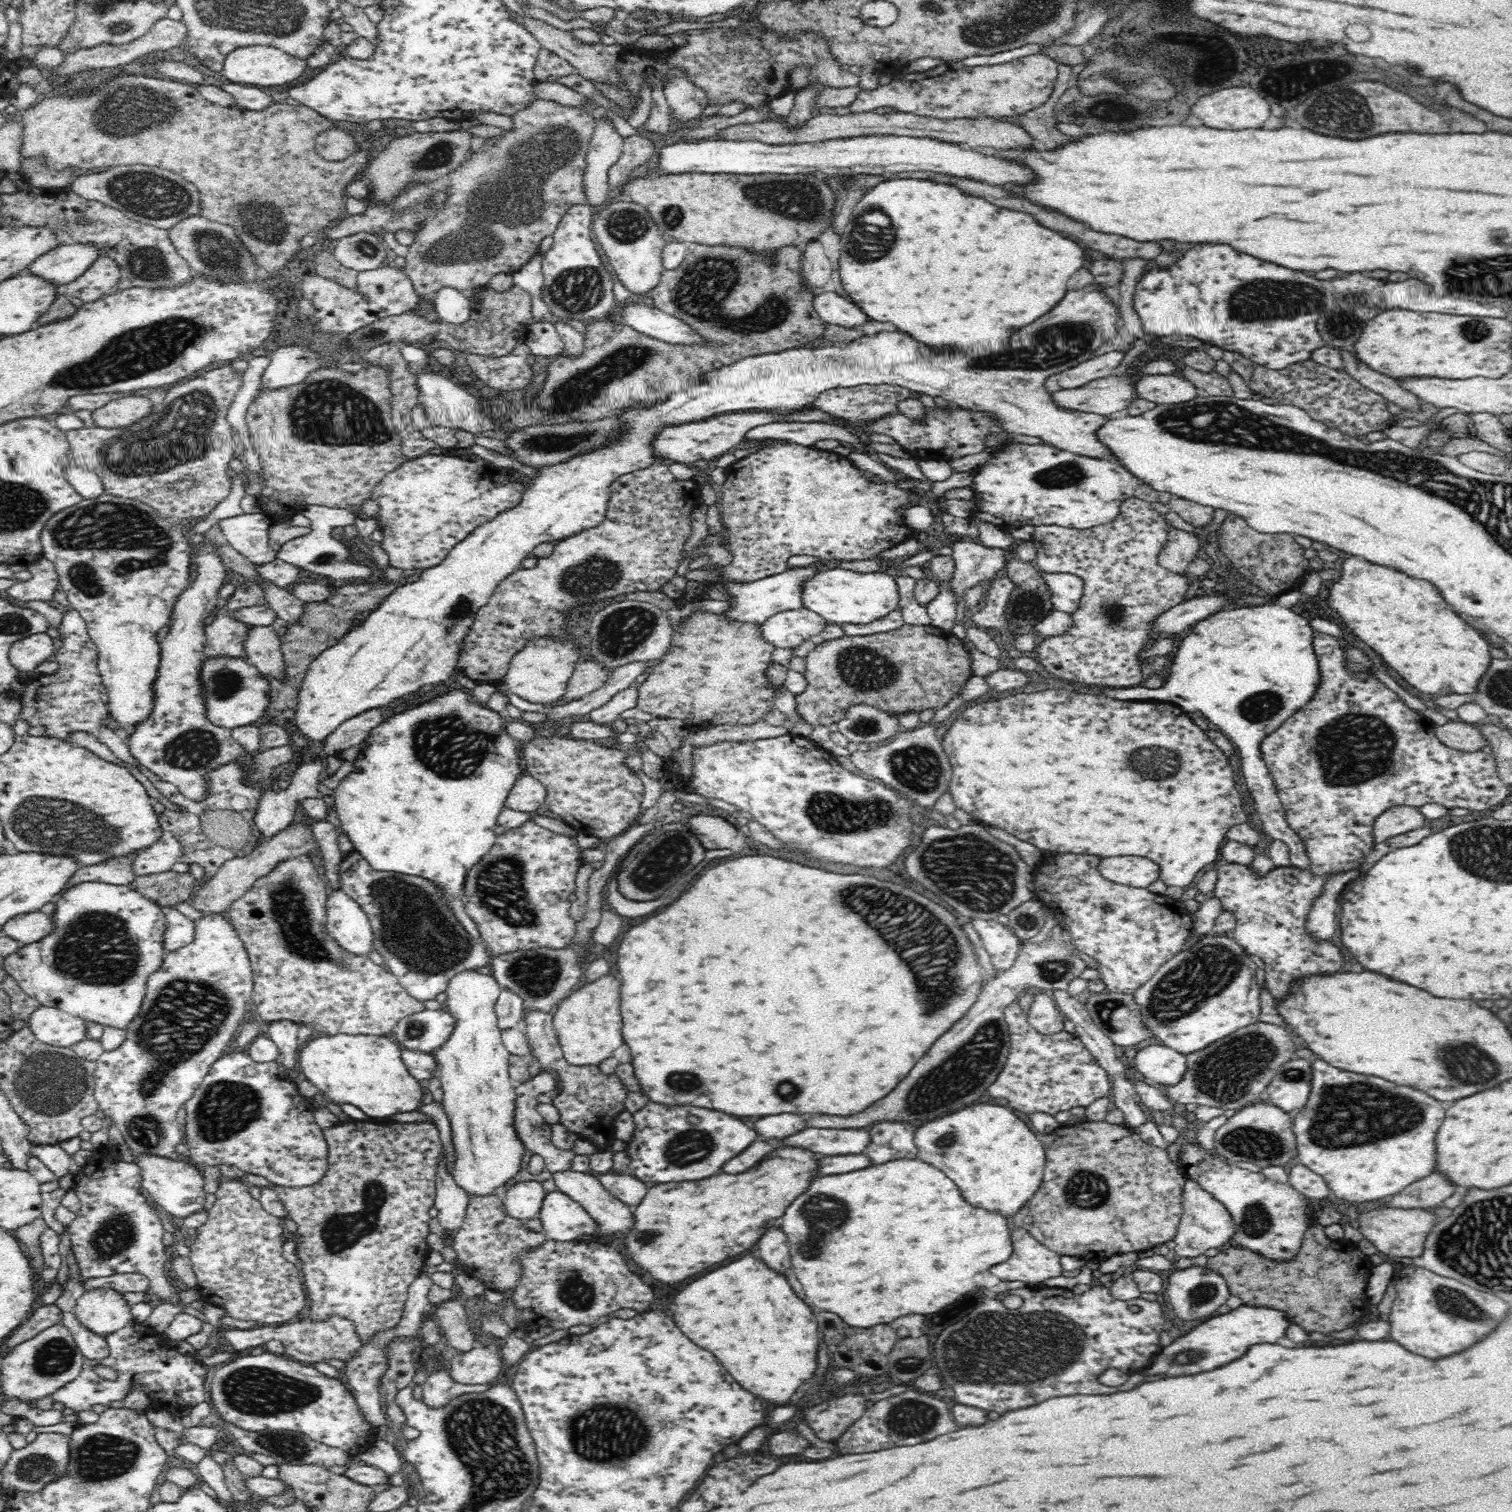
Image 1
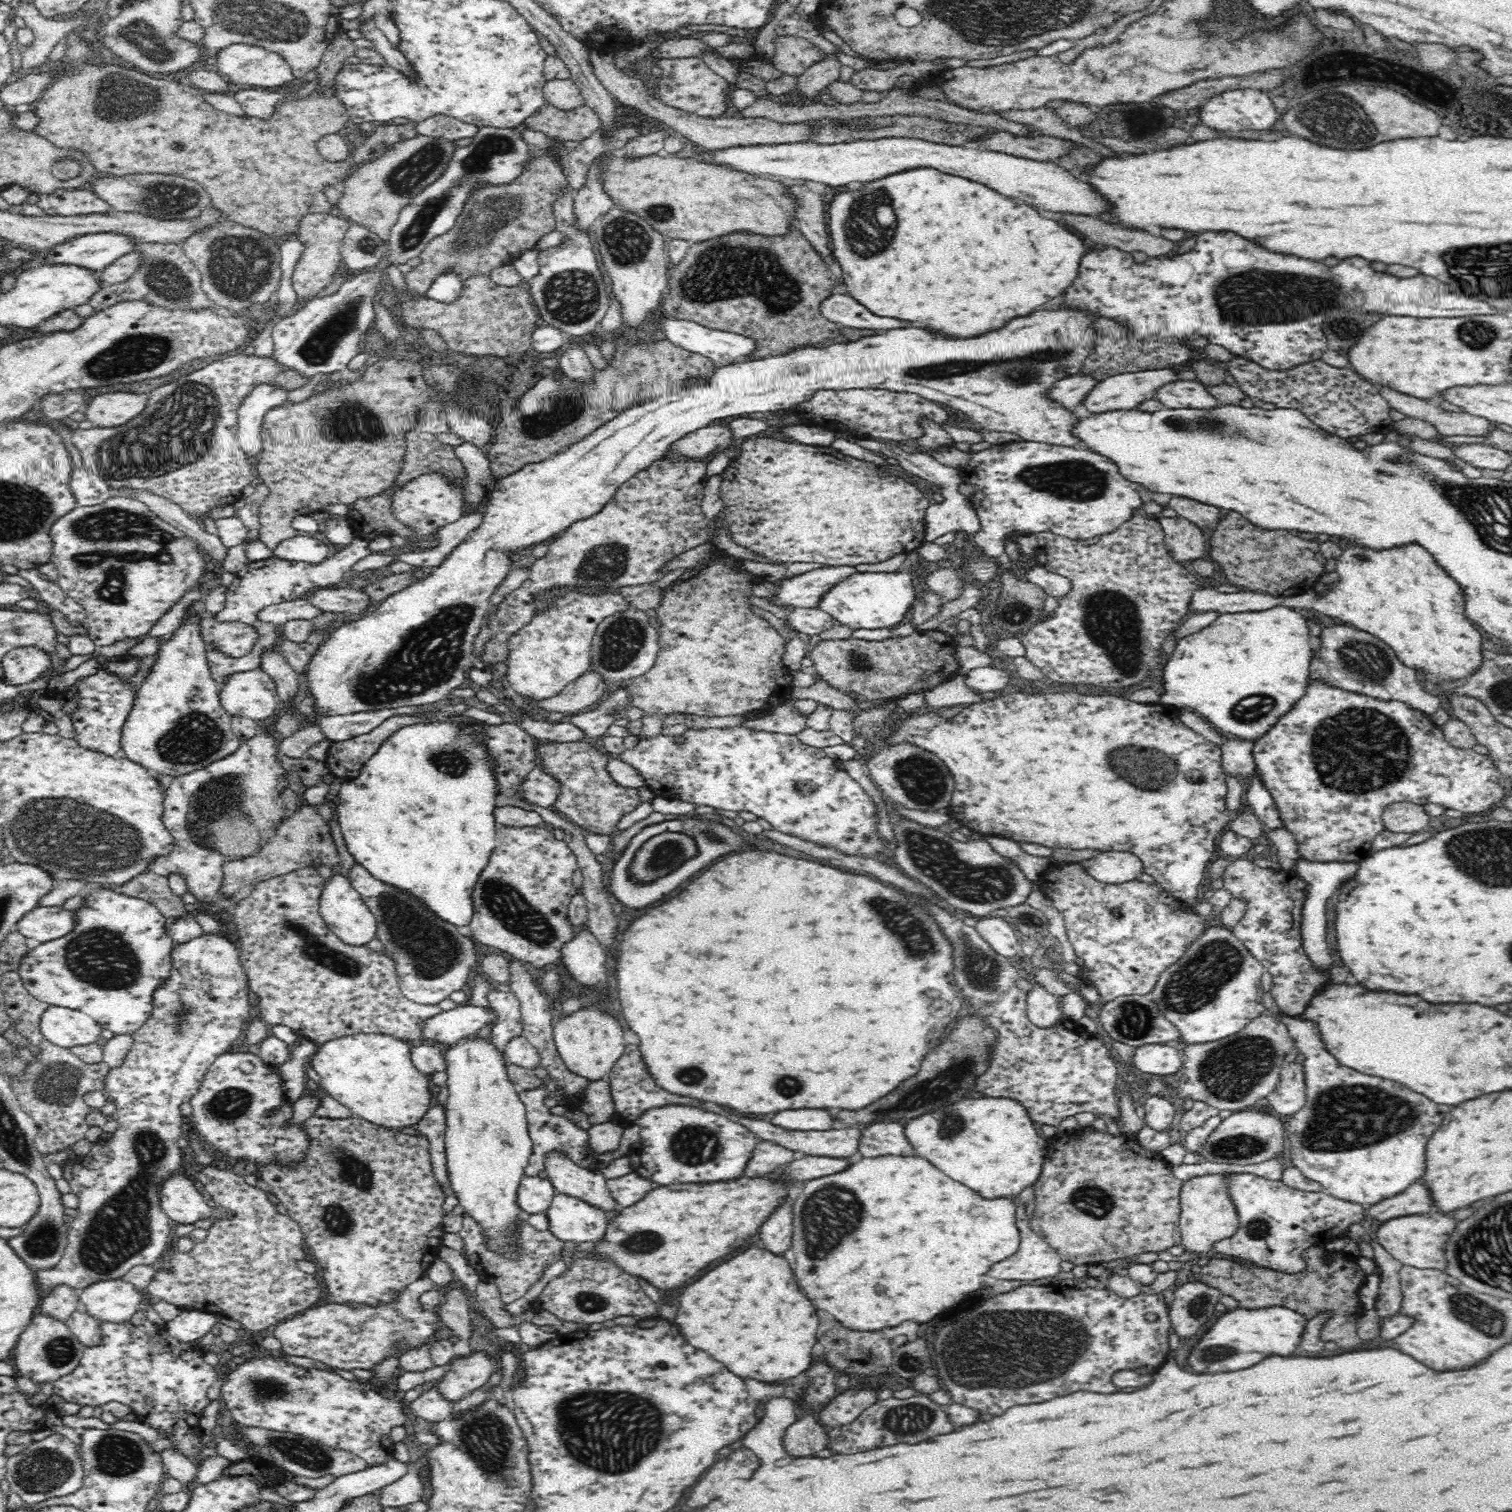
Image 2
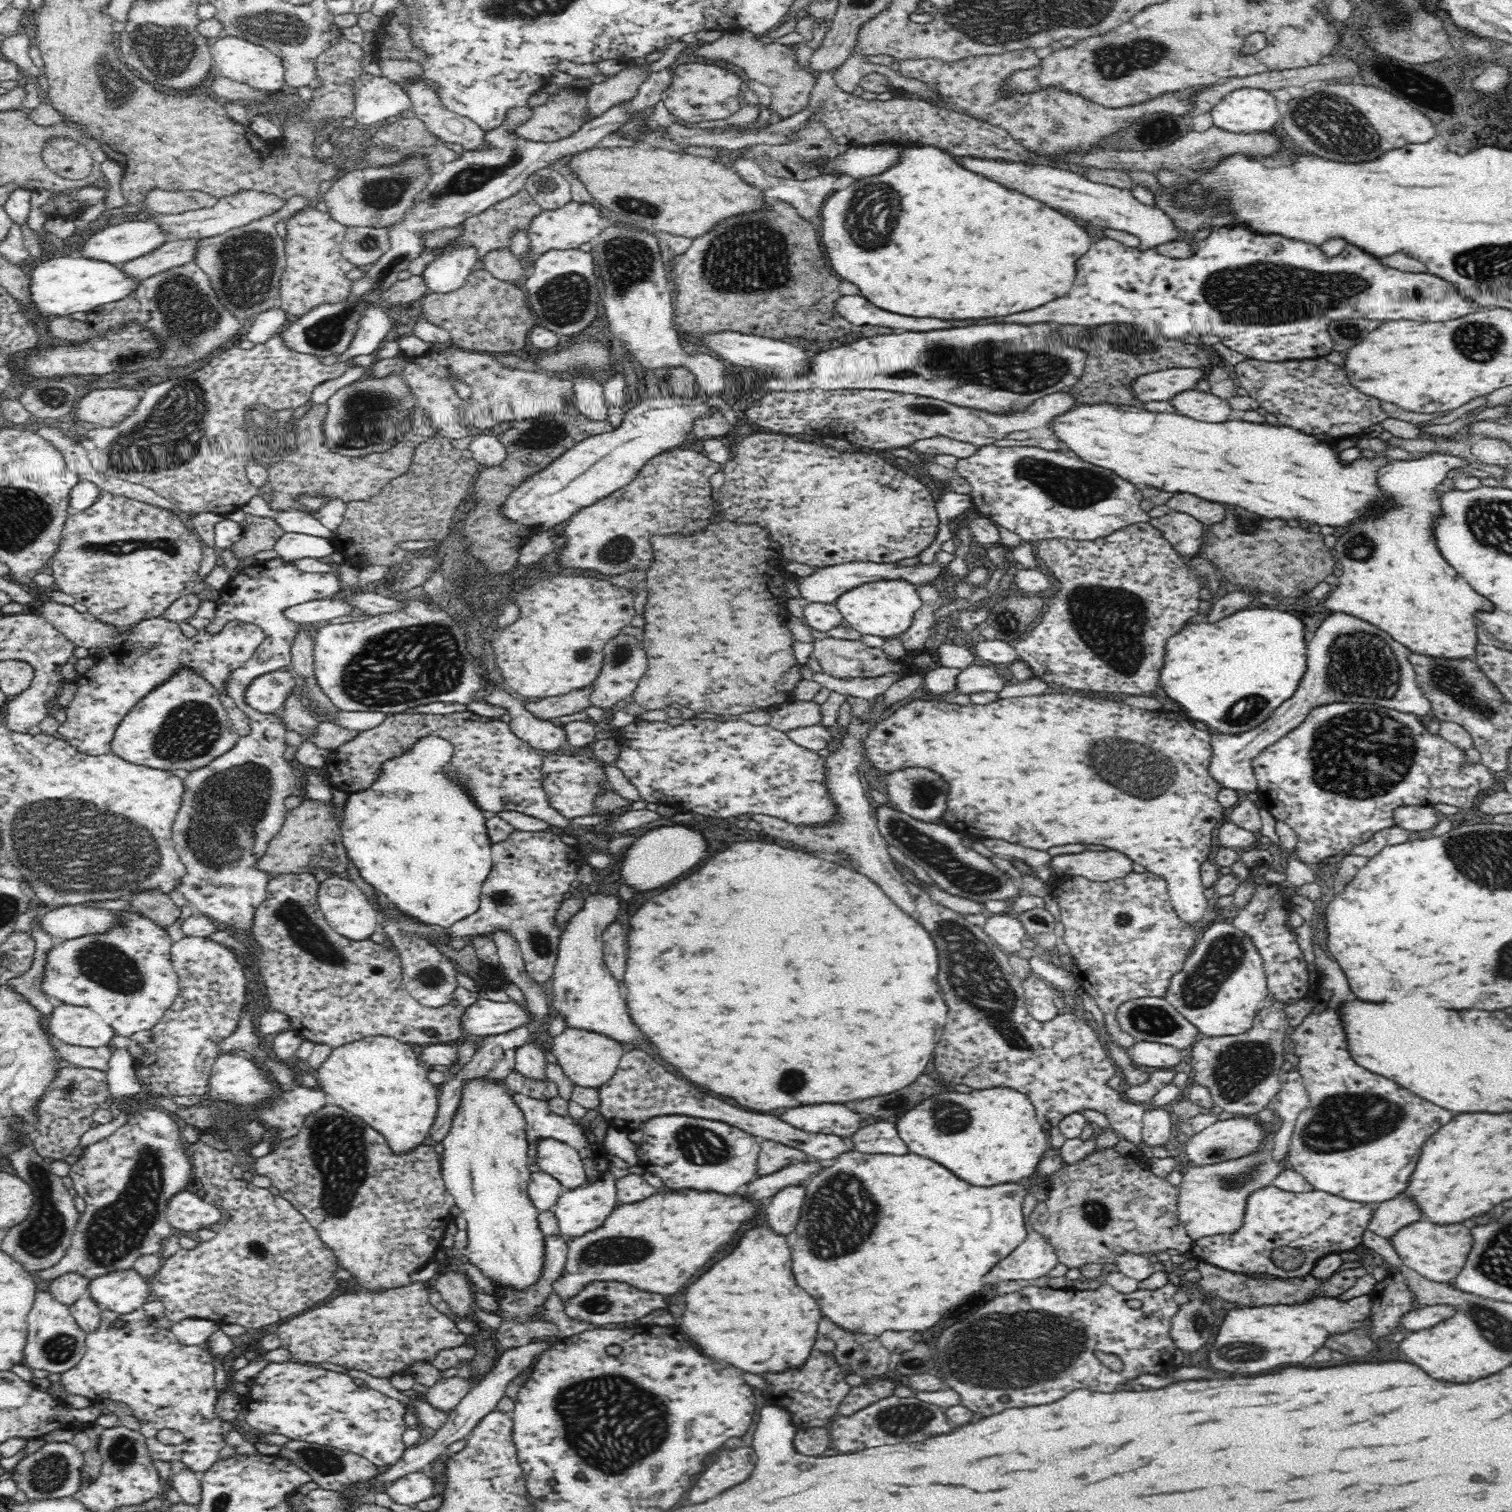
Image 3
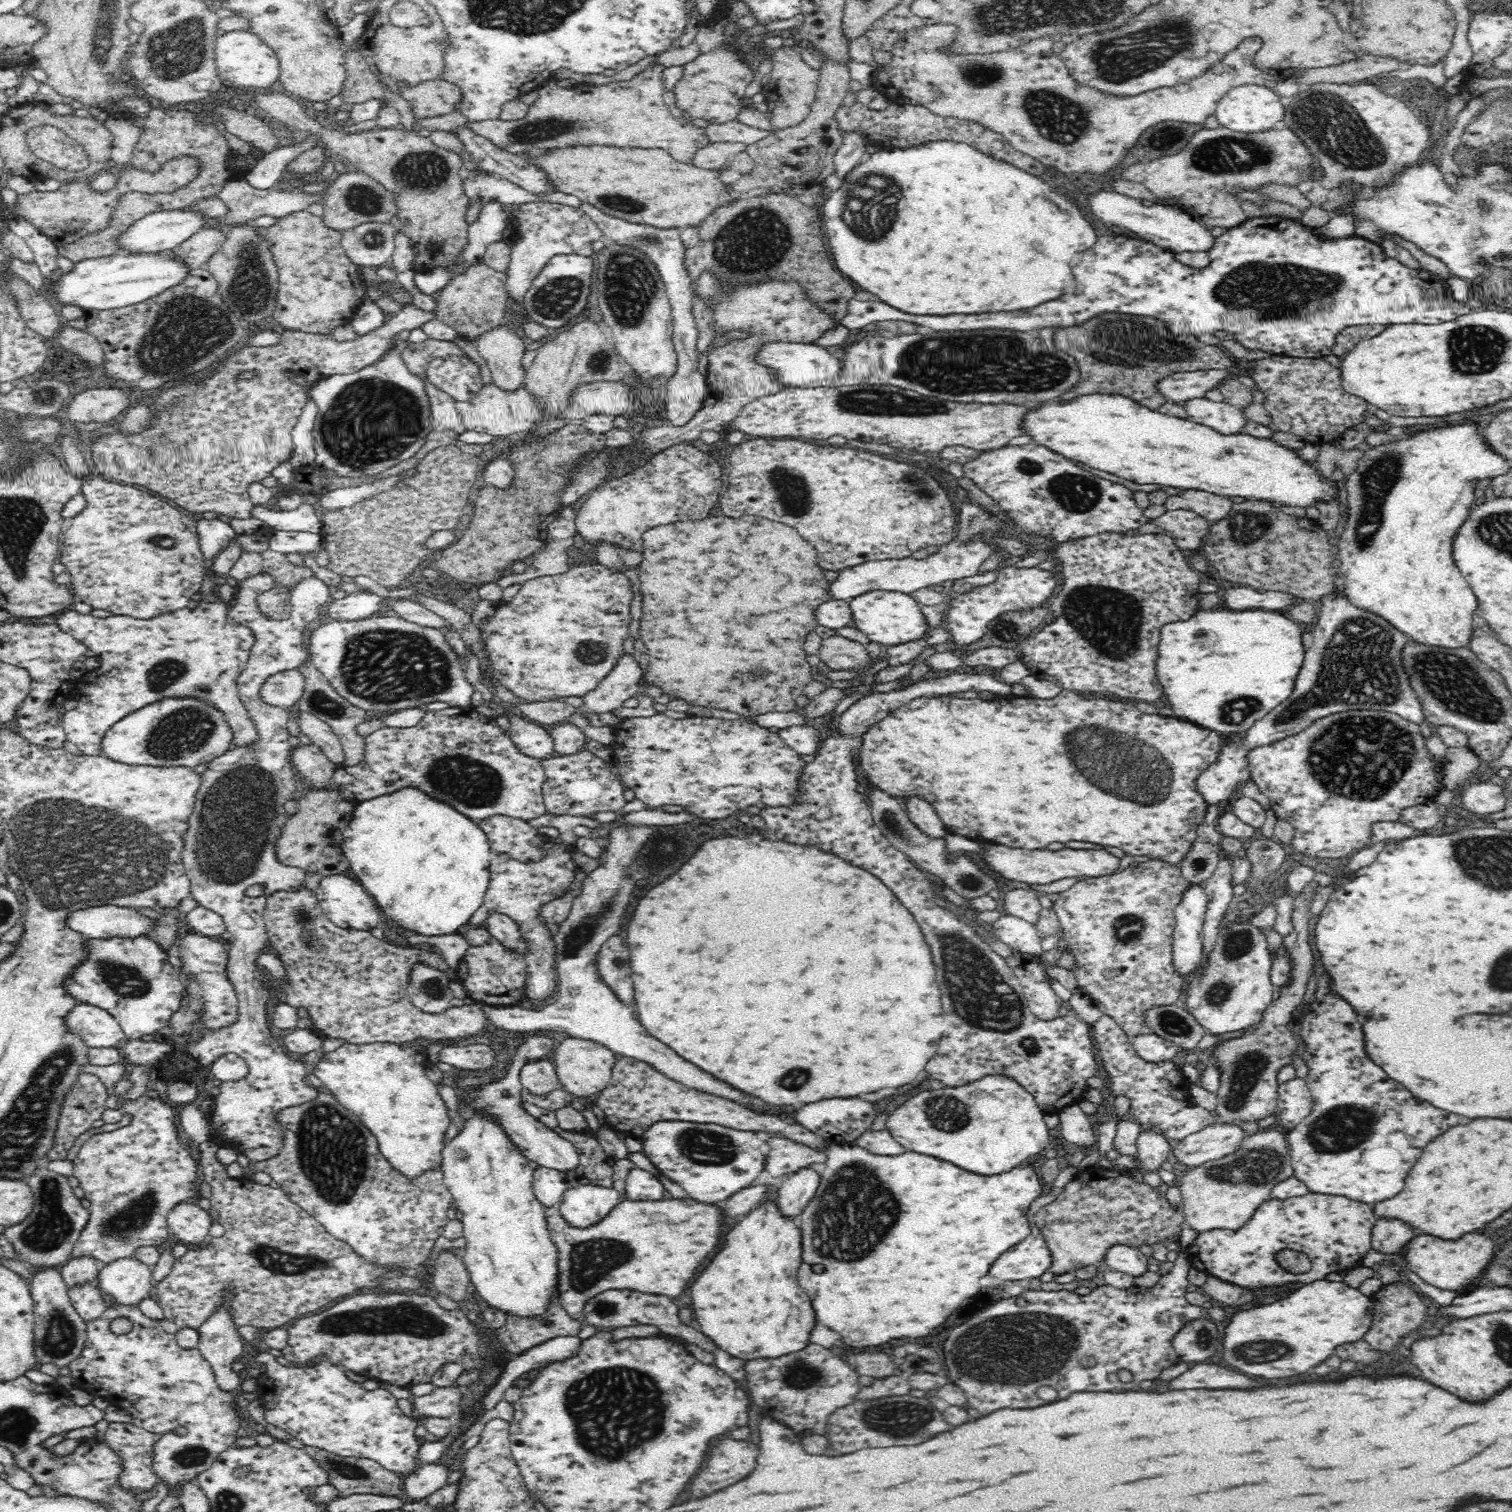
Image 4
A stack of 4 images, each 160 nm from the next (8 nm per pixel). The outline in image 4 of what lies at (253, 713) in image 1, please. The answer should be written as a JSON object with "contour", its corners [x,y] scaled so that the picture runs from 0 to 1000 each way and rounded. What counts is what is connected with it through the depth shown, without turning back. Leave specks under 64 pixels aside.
{"contour":[[[197,442],[187,444],[180,447],[172,456],[176,465],[185,468],[192,468],[200,462],[203,448]]]}

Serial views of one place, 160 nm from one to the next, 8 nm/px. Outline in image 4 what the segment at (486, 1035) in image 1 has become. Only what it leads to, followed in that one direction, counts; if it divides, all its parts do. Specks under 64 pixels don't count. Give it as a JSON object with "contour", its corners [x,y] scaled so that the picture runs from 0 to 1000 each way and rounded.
{"contour":[[[310,737],[306,747],[295,757],[292,772],[293,781],[300,791],[300,798],[306,803],[305,808],[308,824],[305,832],[319,863],[325,864],[339,872],[352,873],[360,870],[364,862],[369,859],[370,828],[362,813],[362,798],[353,790],[354,774],[333,748],[319,737]]]}

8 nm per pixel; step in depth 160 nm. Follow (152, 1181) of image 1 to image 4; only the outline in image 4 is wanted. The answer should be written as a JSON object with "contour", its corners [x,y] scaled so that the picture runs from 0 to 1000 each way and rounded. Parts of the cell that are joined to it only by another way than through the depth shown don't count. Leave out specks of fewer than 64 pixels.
{"contour":[[[120,795],[114,799],[110,804],[110,811],[112,811],[114,816],[116,816],[116,820],[128,824],[135,823],[141,809],[139,801],[132,798],[130,795]]]}

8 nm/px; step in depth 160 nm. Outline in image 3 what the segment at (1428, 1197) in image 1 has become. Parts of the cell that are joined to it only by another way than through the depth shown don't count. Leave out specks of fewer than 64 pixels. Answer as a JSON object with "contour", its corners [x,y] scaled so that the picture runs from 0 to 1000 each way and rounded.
{"contour":[[[923,792],[923,794],[918,794],[909,797],[909,804],[905,812],[910,817],[919,821],[928,812],[935,808],[940,808],[939,806],[941,805],[938,802],[937,804],[937,799],[934,799],[934,796],[931,796],[931,794]]]}

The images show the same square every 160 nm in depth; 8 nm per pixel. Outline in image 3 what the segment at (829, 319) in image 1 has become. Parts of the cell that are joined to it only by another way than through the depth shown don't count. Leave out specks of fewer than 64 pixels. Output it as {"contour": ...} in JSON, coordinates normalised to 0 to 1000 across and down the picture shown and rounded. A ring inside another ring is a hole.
{"contour":[[[824,148],[803,151],[803,153],[792,161],[791,168],[782,172],[770,169],[763,165],[753,165],[749,162],[729,157],[724,159],[722,163],[712,173],[713,189],[710,189],[705,196],[698,197],[688,204],[680,206],[672,206],[669,209],[660,210],[646,210],[646,212],[622,212],[622,210],[602,210],[593,206],[586,206],[575,201],[570,195],[558,195],[553,198],[553,206],[563,216],[587,216],[602,220],[615,220],[627,217],[639,217],[644,214],[684,214],[694,214],[699,216],[703,214],[722,216],[738,212],[745,213],[753,216],[765,224],[786,224],[786,228],[794,228],[793,222],[804,222],[813,231],[824,235],[825,237],[839,239],[872,237],[882,232],[882,226],[878,220],[878,214],[882,212],[934,212],[938,213],[955,213],[962,212],[981,204],[974,197],[968,196],[963,193],[961,187],[955,187],[946,181],[930,180],[916,176],[913,170],[905,168],[897,163],[889,163],[885,169],[877,169],[872,163],[849,157],[845,155],[833,155]],[[841,217],[841,225],[825,225],[827,218]]]}

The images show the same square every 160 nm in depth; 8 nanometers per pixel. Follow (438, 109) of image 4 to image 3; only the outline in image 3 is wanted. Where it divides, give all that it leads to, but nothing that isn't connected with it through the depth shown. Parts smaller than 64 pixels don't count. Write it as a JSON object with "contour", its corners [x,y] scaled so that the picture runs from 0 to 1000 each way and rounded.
{"contour":[[[254,40],[251,42],[253,47],[253,52],[257,52],[258,54],[263,56],[265,58],[268,59],[270,56],[274,56],[274,54],[278,54],[281,56],[284,60],[287,62],[290,62],[290,56],[288,54],[283,52],[280,50],[279,43],[275,41],[267,41],[267,40]]]}

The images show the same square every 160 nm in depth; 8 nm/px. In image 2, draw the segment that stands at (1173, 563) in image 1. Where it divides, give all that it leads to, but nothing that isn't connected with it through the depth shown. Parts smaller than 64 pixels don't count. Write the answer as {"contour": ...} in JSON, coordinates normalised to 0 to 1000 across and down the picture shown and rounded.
{"contour":[[[780,341],[776,343],[765,343],[771,353],[771,359],[778,371],[784,373],[790,370],[795,370],[799,365],[798,354],[796,349]]]}

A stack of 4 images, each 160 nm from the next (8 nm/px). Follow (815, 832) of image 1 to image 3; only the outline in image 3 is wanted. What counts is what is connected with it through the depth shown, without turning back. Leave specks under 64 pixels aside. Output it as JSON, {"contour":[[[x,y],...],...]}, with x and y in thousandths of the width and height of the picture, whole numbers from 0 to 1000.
{"contour":[[[461,474],[452,476],[451,479],[448,480],[443,480],[442,478],[429,478],[429,476],[421,476],[418,479],[415,479],[410,481],[410,486],[408,488],[408,491],[410,495],[410,499],[405,505],[419,520],[423,524],[423,528],[429,530],[429,532],[443,532],[446,533],[449,537],[464,538],[464,540],[472,540],[472,541],[484,541],[489,540],[489,538],[504,538],[515,540],[520,543],[524,543],[525,545],[532,546],[543,546],[548,543],[552,539],[552,534],[547,526],[547,522],[544,520],[544,505],[546,505],[545,501],[542,500],[540,497],[532,495],[528,492],[526,492],[521,488],[519,484],[512,482],[509,479],[499,479],[492,477],[491,475],[489,476],[483,476],[481,474],[479,478],[475,478],[472,476],[462,476]]]}

